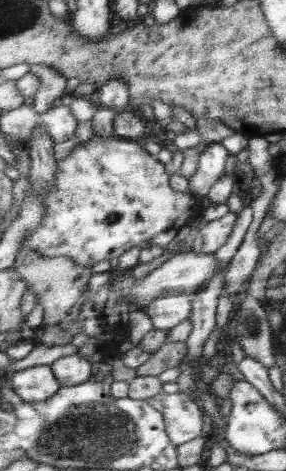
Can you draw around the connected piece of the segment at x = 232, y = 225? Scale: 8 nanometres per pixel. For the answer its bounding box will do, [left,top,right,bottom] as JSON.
[194,212,240,253]

